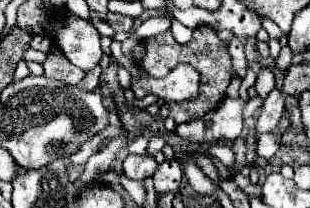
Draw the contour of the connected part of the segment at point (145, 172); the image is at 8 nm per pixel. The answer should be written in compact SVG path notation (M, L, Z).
M128 155L124 159L124 175L130 179L146 179L152 177L158 163L152 155Z

